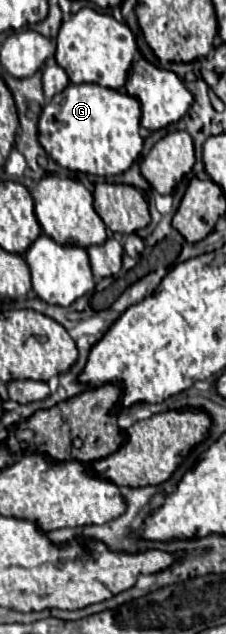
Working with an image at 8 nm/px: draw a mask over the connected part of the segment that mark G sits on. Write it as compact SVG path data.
M68 84L68 90L64 90L64 94L56 94L56 98L52 98L44 108L38 120L38 140L62 168L96 176L116 176L126 172L142 152L142 138L138 134L138 128L140 104L136 102L136 98L98 84Z

